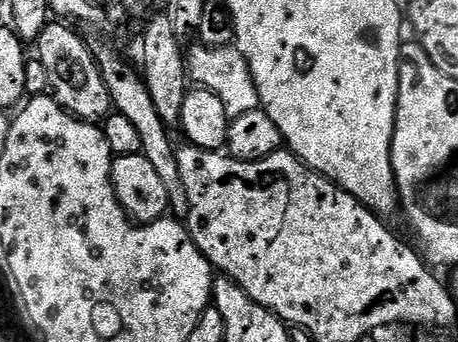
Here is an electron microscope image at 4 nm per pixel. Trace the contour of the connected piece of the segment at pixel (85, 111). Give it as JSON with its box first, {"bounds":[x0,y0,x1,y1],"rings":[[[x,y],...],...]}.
{"bounds":[37,21,113,123],"rings":[[[63,21],[48,23],[37,41],[39,63],[47,74],[53,98],[75,118],[84,119],[87,123],[99,123],[113,111],[109,89],[105,85],[105,77],[101,77],[101,69],[93,57],[88,40],[83,40],[74,29],[74,26]]]}

